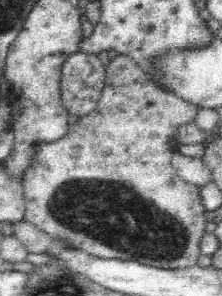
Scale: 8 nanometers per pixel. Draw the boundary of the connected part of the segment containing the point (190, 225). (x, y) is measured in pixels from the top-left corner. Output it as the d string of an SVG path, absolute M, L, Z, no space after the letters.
M119 54L105 66L105 81L102 94L97 100L96 108L84 116L80 116L78 122L68 128L68 132L62 138L51 143L40 143L37 151L31 158L30 166L23 172L21 183L25 196L25 211L23 220L31 222L34 226L49 234L53 239L61 238L67 240L74 249L80 249L98 258L110 258L136 261L140 264L152 265L156 268L190 268L198 262L200 256L199 242L204 236L206 209L201 201L198 186L184 182L171 163L171 153L174 150L174 138L180 126L195 123L197 107L170 91L156 85L154 80L147 77L133 58L128 55Z

